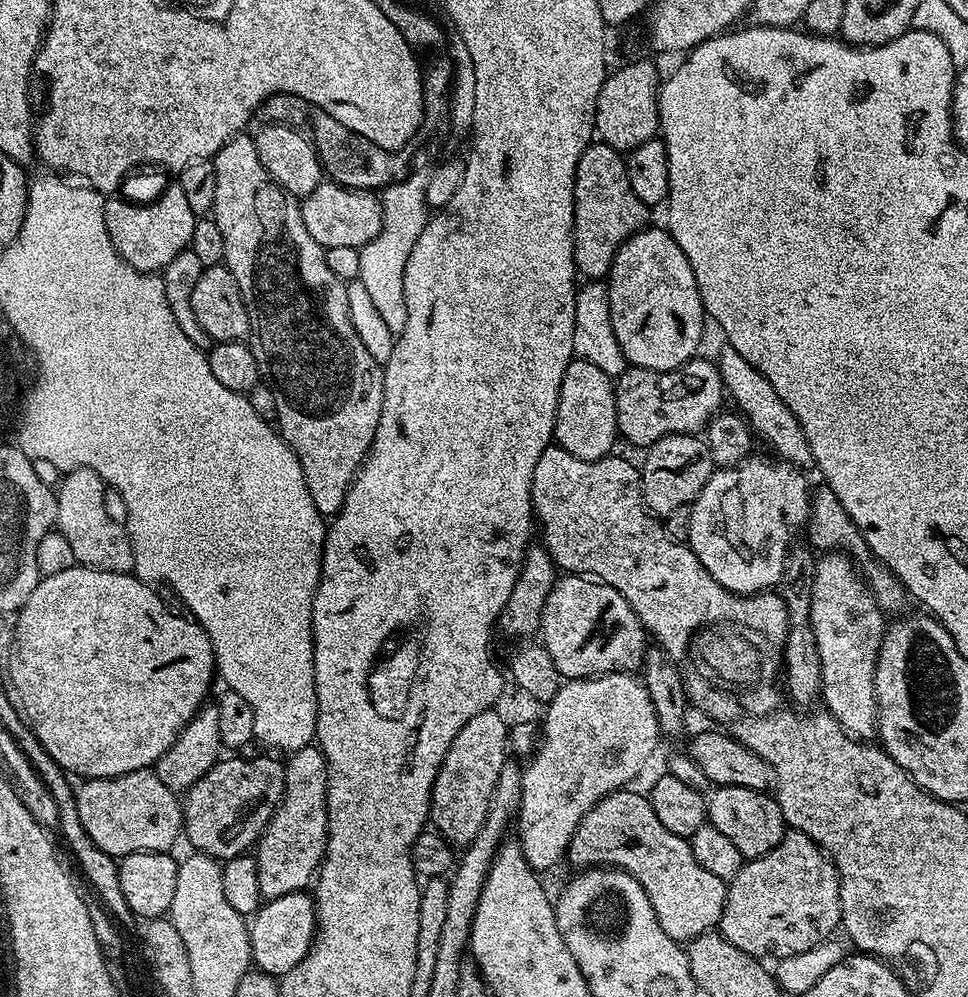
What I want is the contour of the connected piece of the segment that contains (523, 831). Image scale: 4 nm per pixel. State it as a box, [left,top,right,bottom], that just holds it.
[518,672,662,874]

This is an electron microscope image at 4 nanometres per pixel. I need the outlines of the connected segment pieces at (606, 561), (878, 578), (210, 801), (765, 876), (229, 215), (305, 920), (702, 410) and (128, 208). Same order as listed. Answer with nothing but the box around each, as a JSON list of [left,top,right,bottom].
[[532,446,788,662],[810,482,910,614],[182,754,284,862],[718,830,841,958],[210,134,384,518],[249,891,316,978],[615,358,721,450],[104,182,197,273]]

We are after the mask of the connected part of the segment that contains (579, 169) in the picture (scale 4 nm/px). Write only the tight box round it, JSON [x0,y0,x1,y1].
[572,142,649,281]

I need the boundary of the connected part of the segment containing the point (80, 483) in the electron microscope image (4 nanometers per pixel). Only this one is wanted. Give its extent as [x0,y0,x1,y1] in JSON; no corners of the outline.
[55,468,134,573]

